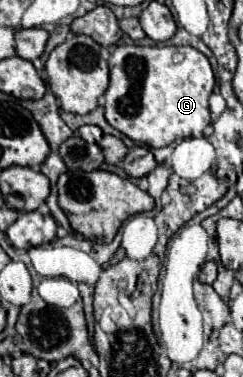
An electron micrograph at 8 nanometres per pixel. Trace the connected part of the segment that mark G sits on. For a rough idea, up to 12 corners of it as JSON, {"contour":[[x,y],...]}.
{"contour":[[117,46],[105,118],[147,148],[203,136],[215,76],[191,46]]}

